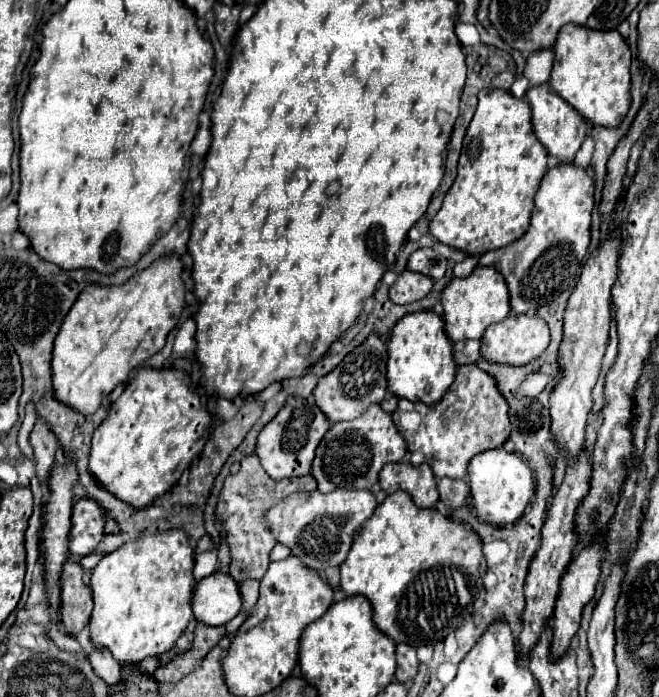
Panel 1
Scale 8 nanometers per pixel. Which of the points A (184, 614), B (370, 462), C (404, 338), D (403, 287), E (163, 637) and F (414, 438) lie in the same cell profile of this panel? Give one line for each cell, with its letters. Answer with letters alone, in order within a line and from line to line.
A E
B
C
D
F

